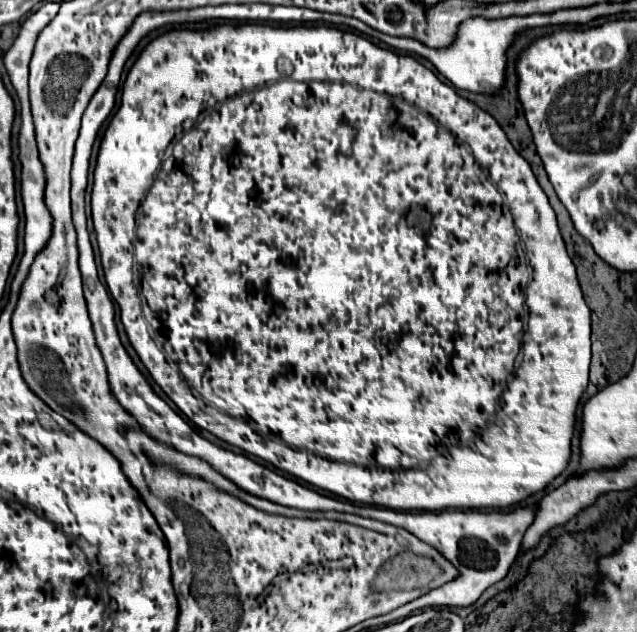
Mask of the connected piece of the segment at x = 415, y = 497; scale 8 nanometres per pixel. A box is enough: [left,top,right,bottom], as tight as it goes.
[91,24,591,512]

